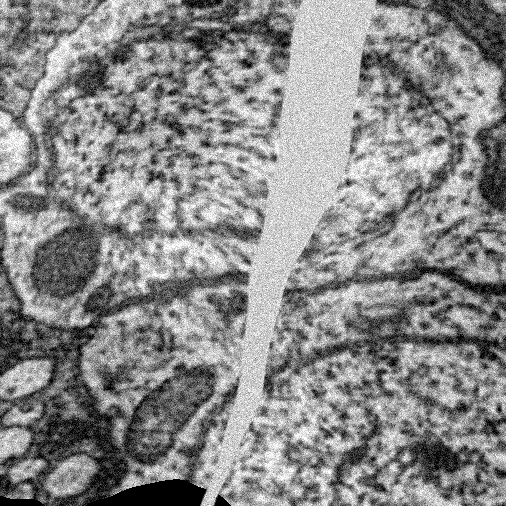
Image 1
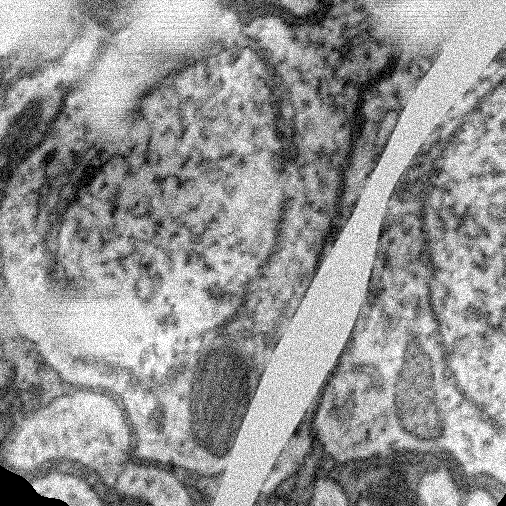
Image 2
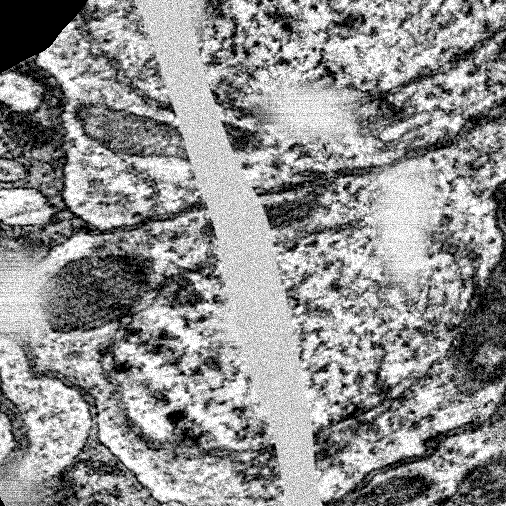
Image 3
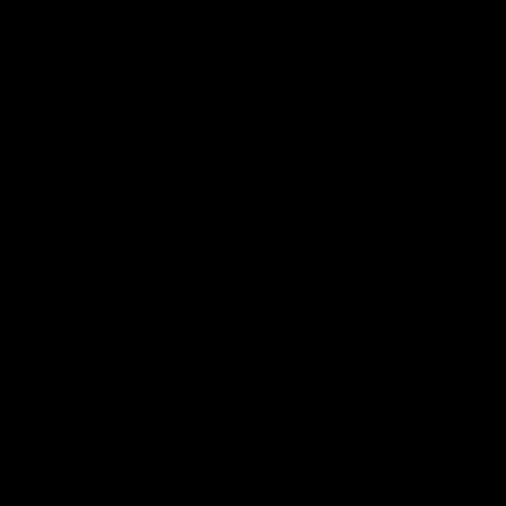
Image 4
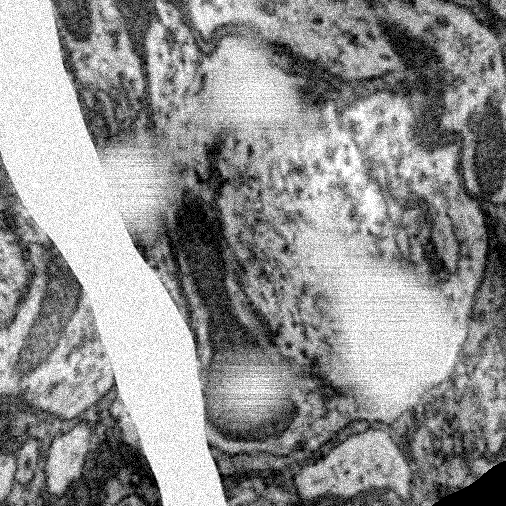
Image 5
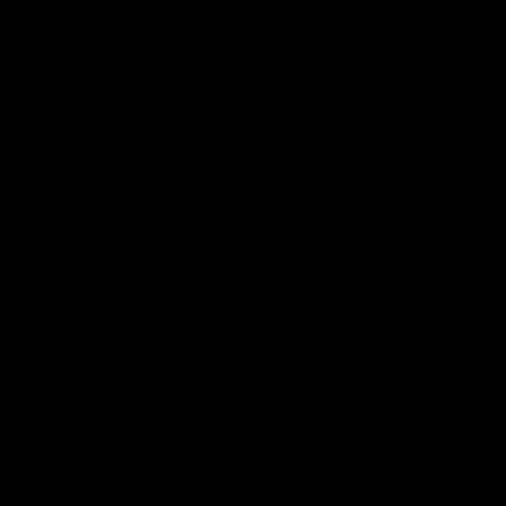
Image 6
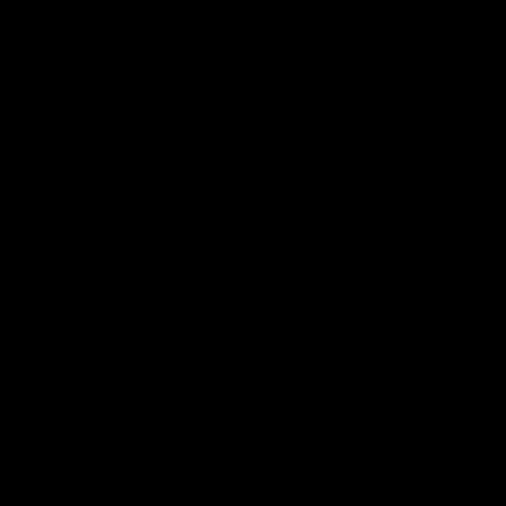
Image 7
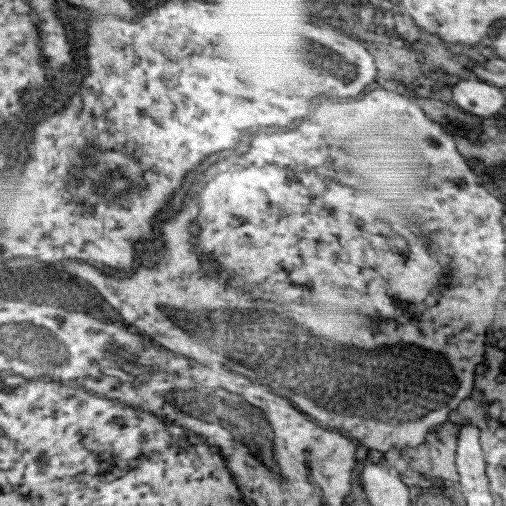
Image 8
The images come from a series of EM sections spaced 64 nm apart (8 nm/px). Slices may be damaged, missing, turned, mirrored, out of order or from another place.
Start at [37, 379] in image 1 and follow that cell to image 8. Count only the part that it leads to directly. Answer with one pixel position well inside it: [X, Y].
[383, 490]

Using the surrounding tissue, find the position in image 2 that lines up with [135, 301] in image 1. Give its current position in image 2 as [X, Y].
[328, 383]

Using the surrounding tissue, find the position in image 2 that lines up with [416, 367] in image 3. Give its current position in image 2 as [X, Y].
[148, 112]

